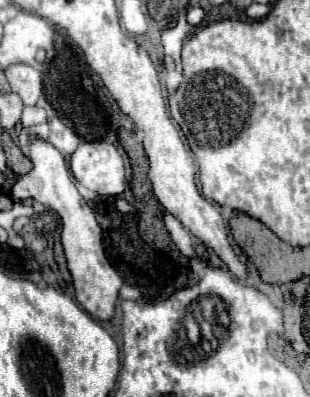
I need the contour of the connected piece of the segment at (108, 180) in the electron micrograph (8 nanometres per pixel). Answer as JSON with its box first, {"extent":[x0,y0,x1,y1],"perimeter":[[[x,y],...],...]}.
{"extent":[71,141,131,197],"perimeter":[[[107,141],[79,145],[71,155],[71,171],[75,179],[103,197],[121,197],[131,177],[131,166],[120,142],[119,149],[123,157],[117,147]]]}

